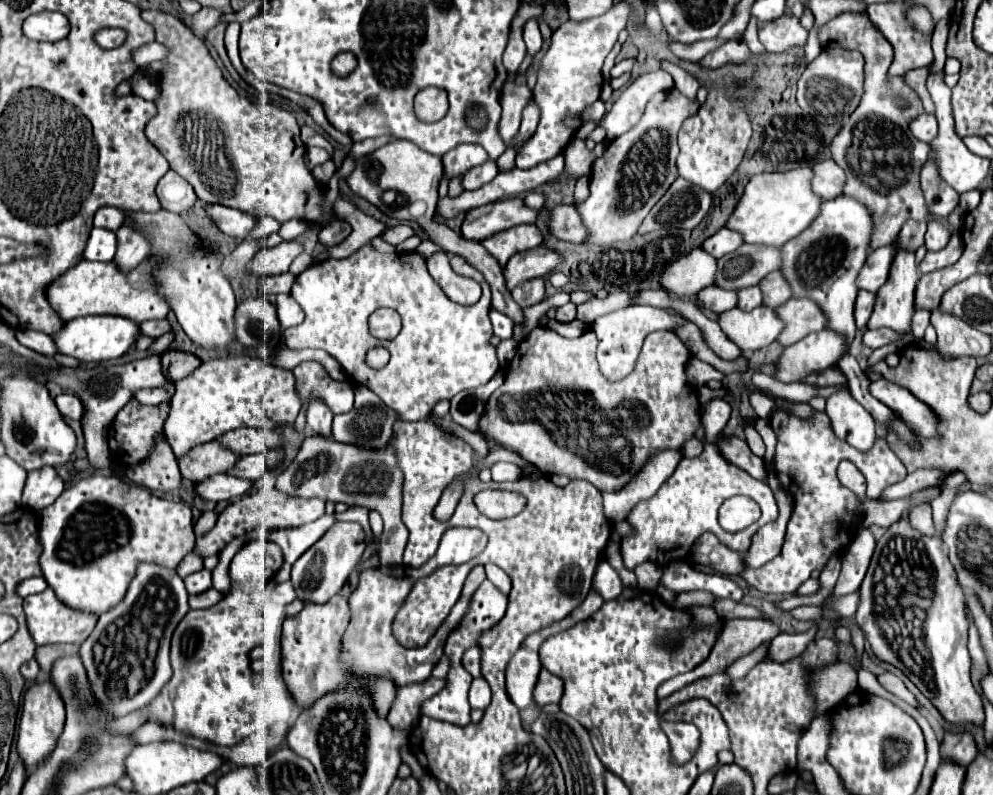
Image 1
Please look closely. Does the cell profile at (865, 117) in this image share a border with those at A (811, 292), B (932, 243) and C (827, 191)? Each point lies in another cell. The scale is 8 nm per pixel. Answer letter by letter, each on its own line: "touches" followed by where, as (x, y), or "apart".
A: touches (870, 213)
B: touches (942, 225)
C: touches (843, 172)

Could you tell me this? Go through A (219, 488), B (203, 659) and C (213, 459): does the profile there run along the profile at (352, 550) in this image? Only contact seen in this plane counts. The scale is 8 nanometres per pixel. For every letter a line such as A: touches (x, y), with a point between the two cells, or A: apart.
A: apart
B: touches (294, 588)
C: apart

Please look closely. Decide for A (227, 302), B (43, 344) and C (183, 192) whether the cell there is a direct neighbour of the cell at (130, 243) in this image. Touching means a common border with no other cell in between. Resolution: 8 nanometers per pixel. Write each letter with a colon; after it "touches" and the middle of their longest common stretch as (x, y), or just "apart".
A: touches (142, 233)
B: apart
C: apart

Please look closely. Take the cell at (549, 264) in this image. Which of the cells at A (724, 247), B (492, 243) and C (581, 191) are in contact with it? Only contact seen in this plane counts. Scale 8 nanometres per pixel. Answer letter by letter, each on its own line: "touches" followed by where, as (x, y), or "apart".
A: apart
B: touches (521, 251)
C: apart

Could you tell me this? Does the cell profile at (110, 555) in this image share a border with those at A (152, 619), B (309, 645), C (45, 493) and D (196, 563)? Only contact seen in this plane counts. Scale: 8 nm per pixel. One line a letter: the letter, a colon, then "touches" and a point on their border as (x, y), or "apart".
A: touches (134, 577)
B: apart
C: touches (54, 500)
D: touches (181, 559)

